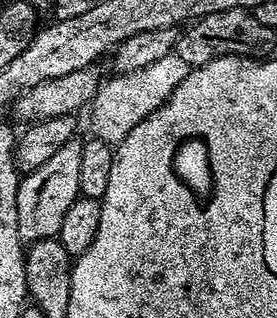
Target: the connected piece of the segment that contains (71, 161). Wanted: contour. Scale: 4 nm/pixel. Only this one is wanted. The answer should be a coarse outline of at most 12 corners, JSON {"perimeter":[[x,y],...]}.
{"perimeter":[[83,141],[18,181],[23,242],[57,237],[80,193]]}

